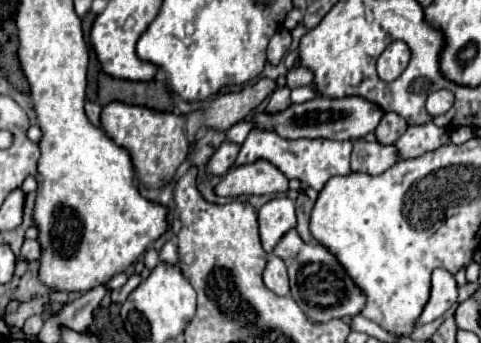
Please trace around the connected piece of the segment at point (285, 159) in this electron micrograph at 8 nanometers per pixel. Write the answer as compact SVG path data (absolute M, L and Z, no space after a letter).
M251 129L247 135L245 143L241 145L239 157L235 165L245 165L253 163L257 159L267 159L271 161L277 169L281 169L289 179L299 179L305 181L309 187L321 191L321 187L331 179L333 175L349 175L349 155L351 155L353 143L351 141L336 141L331 139L281 139L275 131L261 131L261 129Z

